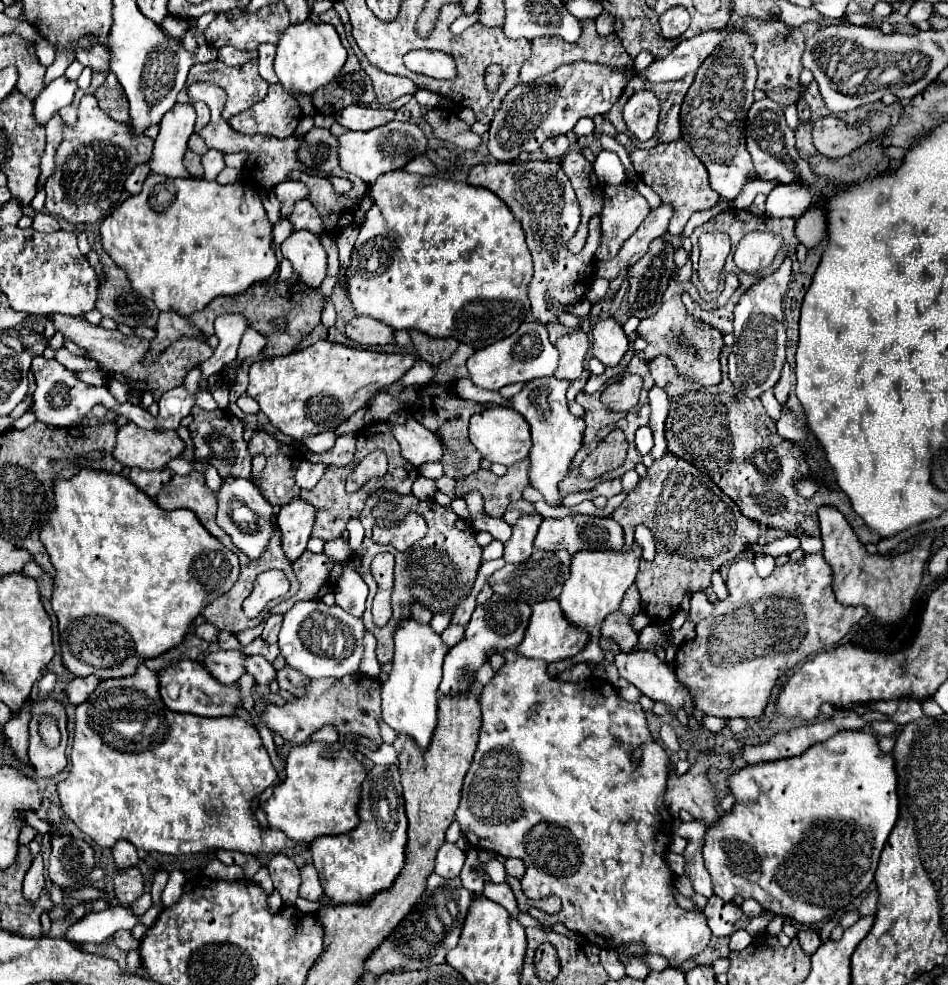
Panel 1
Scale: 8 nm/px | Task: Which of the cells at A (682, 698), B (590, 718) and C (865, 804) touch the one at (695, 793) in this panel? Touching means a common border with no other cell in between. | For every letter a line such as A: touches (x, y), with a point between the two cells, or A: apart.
A: apart
B: touches (665, 792)
C: touches (716, 821)

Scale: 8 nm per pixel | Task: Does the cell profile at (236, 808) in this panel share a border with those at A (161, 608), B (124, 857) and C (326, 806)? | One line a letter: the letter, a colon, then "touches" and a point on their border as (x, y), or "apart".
A: touches (123, 676)
B: touches (128, 842)
C: touches (288, 837)

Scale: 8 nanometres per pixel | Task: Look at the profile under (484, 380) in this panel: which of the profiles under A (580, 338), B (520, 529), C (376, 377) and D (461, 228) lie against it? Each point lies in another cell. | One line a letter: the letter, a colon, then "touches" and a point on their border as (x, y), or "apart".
A: touches (557, 359)
B: apart
C: apart
D: touches (503, 339)

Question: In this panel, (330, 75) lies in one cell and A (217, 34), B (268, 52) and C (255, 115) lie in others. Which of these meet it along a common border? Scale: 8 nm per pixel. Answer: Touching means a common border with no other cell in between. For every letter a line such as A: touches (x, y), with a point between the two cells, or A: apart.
A: touches (282, 34)
B: touches (273, 64)
C: touches (286, 92)

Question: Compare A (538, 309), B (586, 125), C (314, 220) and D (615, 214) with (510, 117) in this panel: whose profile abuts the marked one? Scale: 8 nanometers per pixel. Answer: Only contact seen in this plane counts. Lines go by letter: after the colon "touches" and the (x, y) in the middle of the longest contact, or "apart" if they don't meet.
A: touches (504, 161)
B: touches (583, 117)
C: apart
D: apart

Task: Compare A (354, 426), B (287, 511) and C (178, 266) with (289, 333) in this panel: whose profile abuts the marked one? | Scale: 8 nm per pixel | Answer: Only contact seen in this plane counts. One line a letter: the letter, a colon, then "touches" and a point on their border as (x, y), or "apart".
A: apart
B: apart
C: touches (225, 295)

